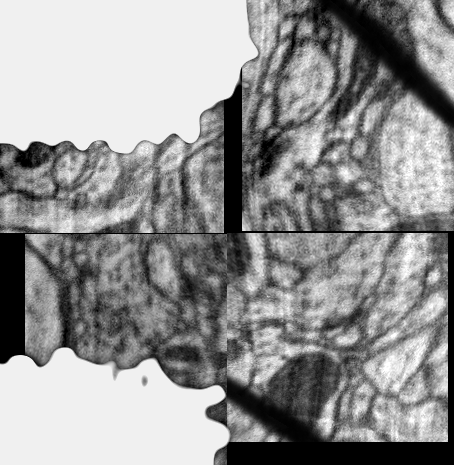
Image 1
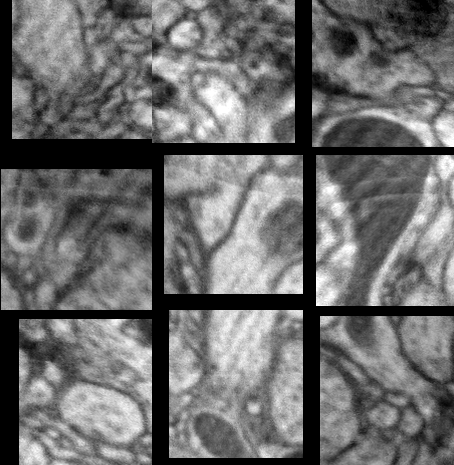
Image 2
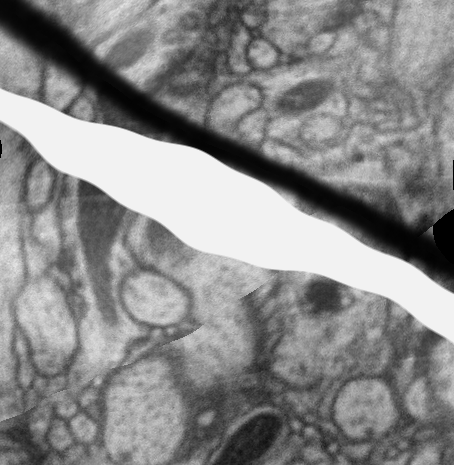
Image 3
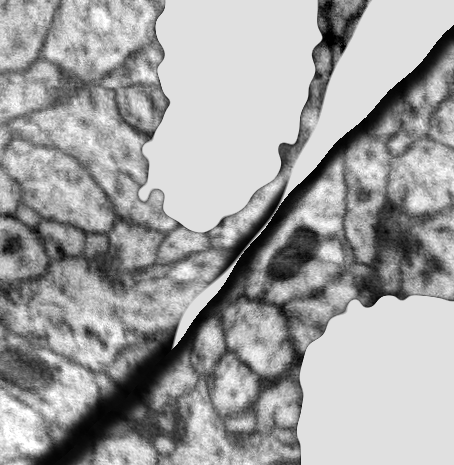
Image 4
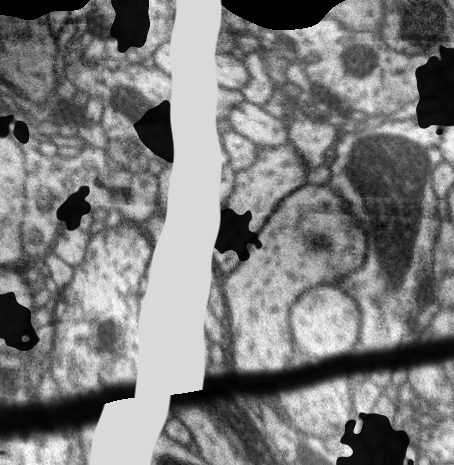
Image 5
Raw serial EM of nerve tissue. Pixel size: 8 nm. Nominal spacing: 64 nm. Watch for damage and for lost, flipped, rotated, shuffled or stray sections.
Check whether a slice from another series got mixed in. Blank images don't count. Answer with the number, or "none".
4

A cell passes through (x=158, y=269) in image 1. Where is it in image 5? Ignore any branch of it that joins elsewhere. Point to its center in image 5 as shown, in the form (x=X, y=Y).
(x=73, y=243)

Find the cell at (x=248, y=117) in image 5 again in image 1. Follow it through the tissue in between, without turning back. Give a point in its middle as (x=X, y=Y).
(x=389, y=371)

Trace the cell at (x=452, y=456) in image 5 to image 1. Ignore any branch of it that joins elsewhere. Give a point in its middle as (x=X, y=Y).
(x=303, y=382)

